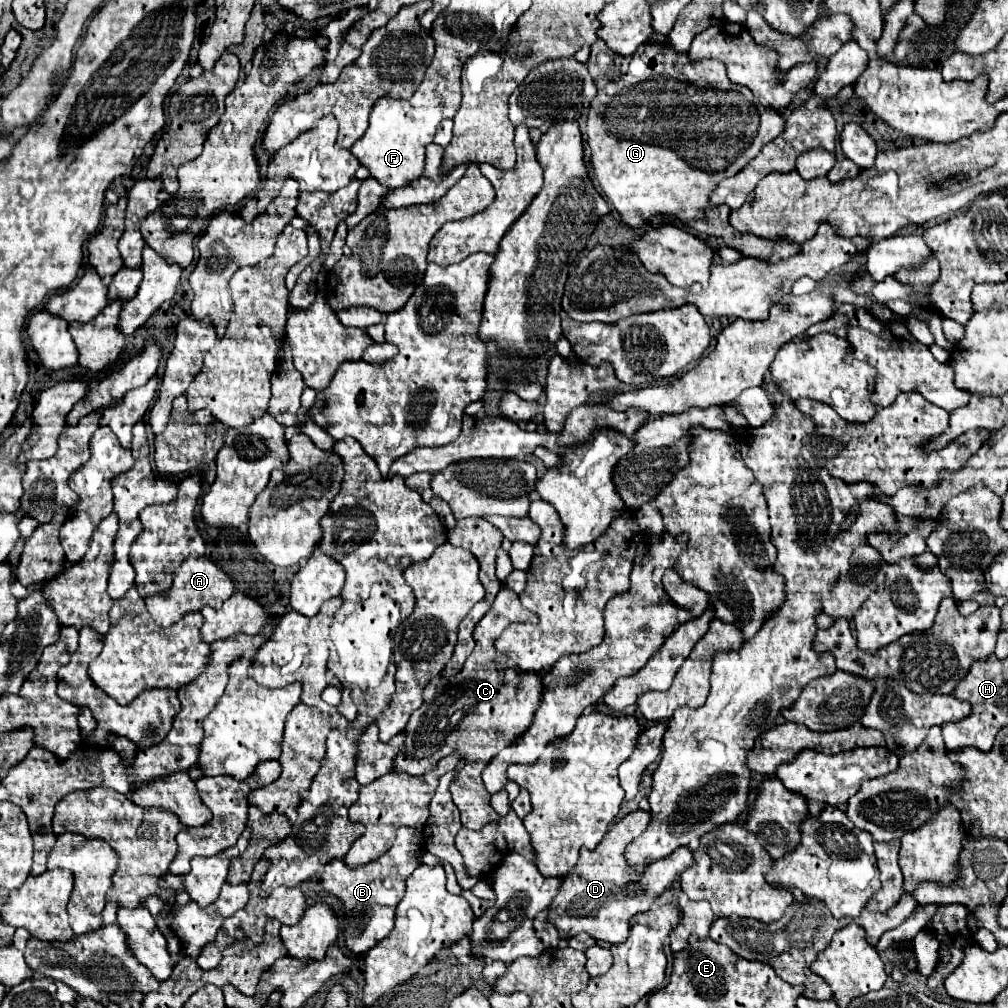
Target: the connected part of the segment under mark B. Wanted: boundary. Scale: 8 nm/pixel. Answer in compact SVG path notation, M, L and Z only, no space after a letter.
M398 828L398 834L396 834L396 840L392 844L392 848L382 854L382 858L366 864L366 866L358 866L358 868L350 868L344 864L344 860L340 858L334 858L334 862L328 862L324 866L324 872L322 872L322 886L328 894L336 896L342 900L344 908L346 908L346 924L344 924L344 940L348 944L348 948L352 950L352 954L360 956L360 954L366 954L372 946L376 946L380 940L384 940L392 926L394 926L394 910L398 906L398 902L402 900L402 894L404 894L404 888L406 888L406 878L414 872L414 868L418 866L418 834L410 828Z

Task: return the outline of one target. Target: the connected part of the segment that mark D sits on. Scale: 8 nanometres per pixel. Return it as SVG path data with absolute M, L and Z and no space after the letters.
M634 810L622 820L618 820L610 832L602 838L602 842L594 850L580 850L580 860L572 868L572 872L562 880L562 886L550 904L548 920L560 930L562 938L576 936L580 932L590 934L596 940L604 940L610 944L620 944L628 938L628 920L638 914L638 910L650 908L650 898L658 898L676 876L680 876L686 868L694 866L694 854L690 848L680 846L670 858L662 858L646 866L642 874L634 874L630 866L626 866L624 850L628 842L632 842L638 834L646 830L650 822L650 810Z

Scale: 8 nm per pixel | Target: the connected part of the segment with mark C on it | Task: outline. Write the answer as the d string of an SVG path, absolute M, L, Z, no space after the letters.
M472 662L472 666L462 668L452 678L436 676L424 690L422 706L414 710L408 720L405 728L406 750L396 758L394 770L422 776L450 752L460 754L466 758L466 766L458 772L458 778L454 778L449 790L454 804L460 810L462 824L470 830L480 830L484 824L496 822L508 842L508 850L512 854L524 856L530 862L536 862L534 848L530 846L530 834L526 832L522 820L514 812L500 816L490 806L488 790L482 782L482 770L502 748L510 746L514 738L520 738L530 728L534 710L540 706L540 702L542 674L518 674L518 670L498 668L496 662L486 662L486 666L474 666Z

